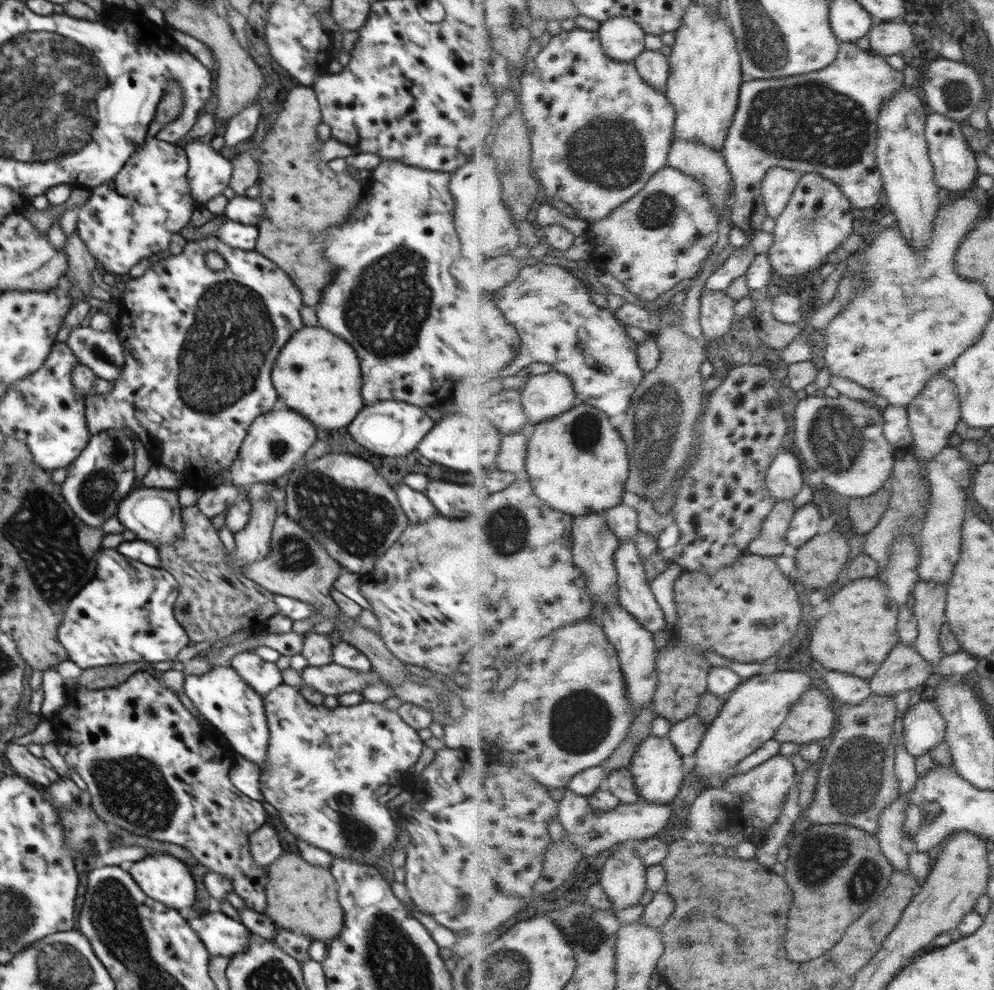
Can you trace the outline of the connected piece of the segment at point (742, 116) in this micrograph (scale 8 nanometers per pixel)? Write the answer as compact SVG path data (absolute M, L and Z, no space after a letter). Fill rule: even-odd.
M844 42L838 59L829 68L798 75L796 78L756 79L743 84L737 119L734 119L725 148L728 166L737 185L736 206L732 209L735 226L751 237L762 230L764 220L769 218L764 198L764 181L768 171L774 167L785 166L804 173L823 174L841 185L858 212L882 200L885 184L878 160L880 113L884 101L892 99L894 93L902 89L906 82L906 73L896 70L889 63L886 56L874 50L867 51L858 46L858 43Z

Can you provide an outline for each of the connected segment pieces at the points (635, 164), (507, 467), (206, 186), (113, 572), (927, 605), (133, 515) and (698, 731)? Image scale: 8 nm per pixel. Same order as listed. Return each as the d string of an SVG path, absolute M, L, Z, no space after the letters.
M575 27L571 31L562 30L559 35L554 36L532 61L524 66L519 74L520 103L530 133L532 133L532 145L534 145L533 165L535 174L540 180L542 187L548 197L563 200L576 209L577 214L583 219L600 222L604 218L612 215L616 208L620 208L624 203L635 198L652 177L669 167L671 150L675 141L677 129L677 110L670 97L661 89L657 89L652 83L648 83L637 68L636 61L619 61L608 54L604 48L601 38L601 31L590 31L584 28Z
M521 431L503 436L503 446L501 447L497 468L519 476L527 475L529 444L530 439Z
M209 138L188 141L183 148L188 158L188 185L196 207L204 207L230 184L233 164L209 144Z
M105 547L96 562L96 578L68 602L57 630L68 658L81 669L140 660L150 663L177 660L178 652L191 639L173 613L179 595L176 578L162 567L125 561L120 552Z
M920 581L916 583L914 596L914 614L918 628L914 645L918 654L934 667L945 655L939 637L944 620L946 620L944 616L946 584Z
M148 487L137 489L120 501L116 515L124 528L150 544L171 543L181 538L182 508L178 502L177 490Z
M696 714L673 725L668 735L672 738L682 757L691 761L697 755L709 730L710 725Z

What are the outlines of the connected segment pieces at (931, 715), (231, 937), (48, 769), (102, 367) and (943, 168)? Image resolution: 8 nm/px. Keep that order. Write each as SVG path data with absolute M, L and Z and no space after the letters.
M927 694L907 711L904 722L904 744L916 757L923 756L946 740L946 720L938 703Z
M212 907L202 913L200 920L204 926L200 938L212 956L232 958L250 943L250 931L246 926L221 910Z
M10 743L5 756L20 777L41 788L48 787L60 779L52 764L44 757L31 754L27 746Z
M90 326L71 330L65 341L80 363L88 366L98 378L113 381L124 367L124 348L115 331L100 332Z
M930 111L926 122L926 138L932 164L935 164L935 179L939 181L940 188L948 189L952 196L966 194L976 176L976 158L960 134L960 124L952 117Z

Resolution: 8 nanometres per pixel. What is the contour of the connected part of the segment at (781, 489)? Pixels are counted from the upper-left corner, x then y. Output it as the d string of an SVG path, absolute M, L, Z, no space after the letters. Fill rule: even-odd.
M782 450L768 473L768 488L778 501L796 498L804 487L802 462L794 450Z

